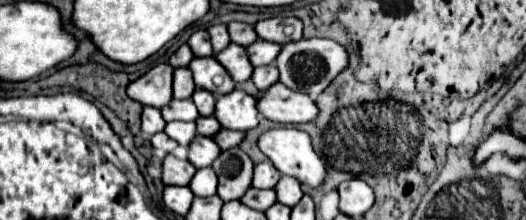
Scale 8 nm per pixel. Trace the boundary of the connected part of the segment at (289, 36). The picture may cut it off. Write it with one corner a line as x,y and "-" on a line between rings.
267,18
255,24
255,32
263,40
287,44
293,40
301,40
303,22
299,18

